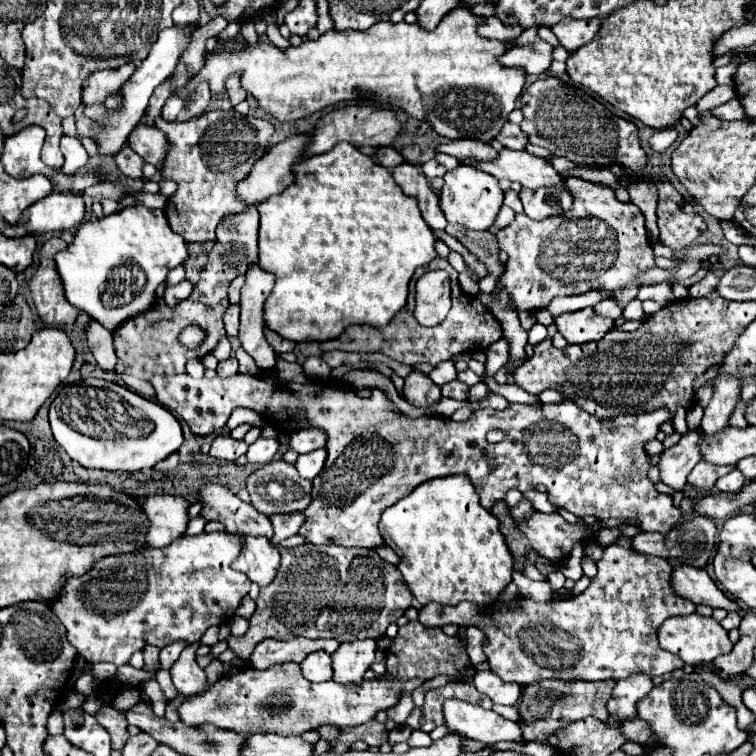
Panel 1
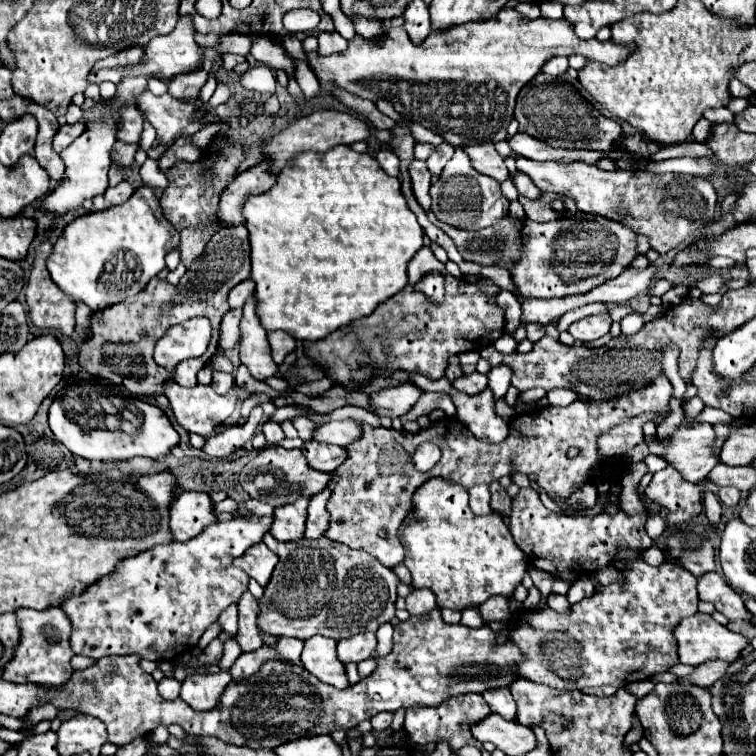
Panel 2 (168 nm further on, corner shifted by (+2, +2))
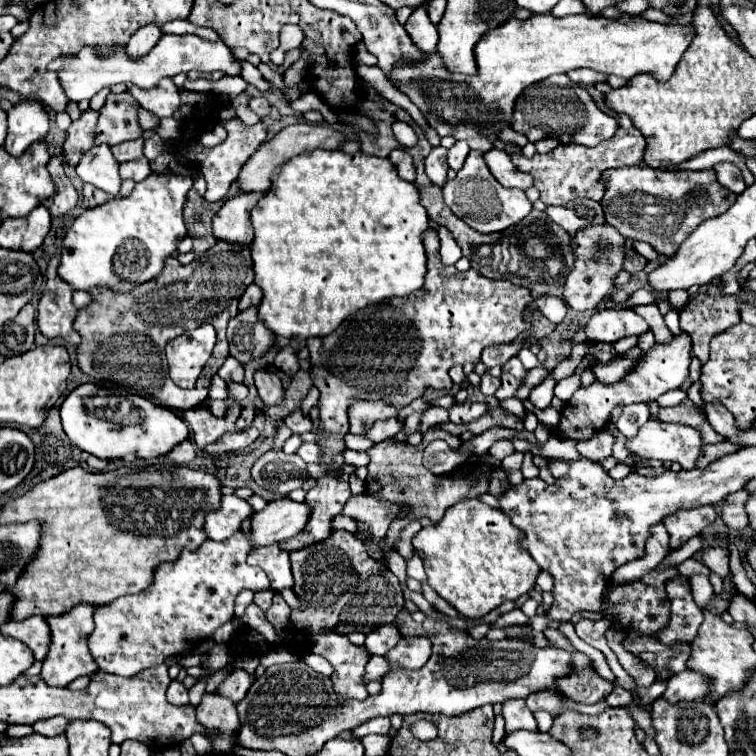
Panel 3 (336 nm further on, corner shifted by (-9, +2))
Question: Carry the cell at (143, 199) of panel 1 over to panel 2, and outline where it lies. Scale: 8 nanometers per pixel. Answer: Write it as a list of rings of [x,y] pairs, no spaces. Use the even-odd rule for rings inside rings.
[[[122,181],[116,187],[108,187],[104,197],[108,205],[120,205],[120,203],[126,203],[132,197],[132,193],[134,193],[134,187],[128,181]]]

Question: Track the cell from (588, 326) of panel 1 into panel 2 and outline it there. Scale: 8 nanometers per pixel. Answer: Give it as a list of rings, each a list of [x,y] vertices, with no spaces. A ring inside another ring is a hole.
[[[604,311],[604,313],[588,315],[588,317],[572,323],[568,327],[568,331],[574,335],[574,339],[584,343],[584,341],[594,341],[594,339],[600,339],[602,335],[606,335],[610,331],[610,325],[612,325],[612,319],[610,319],[608,311]]]

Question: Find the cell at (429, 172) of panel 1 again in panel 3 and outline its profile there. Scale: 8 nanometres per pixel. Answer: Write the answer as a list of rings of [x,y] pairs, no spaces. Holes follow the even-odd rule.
[[[457,141],[457,143],[449,149],[449,153],[447,153],[447,163],[449,163],[449,167],[455,169],[455,171],[459,171],[461,165],[463,165],[463,161],[465,161],[465,157],[467,157],[467,153],[469,153],[469,145],[467,145],[465,141]]]

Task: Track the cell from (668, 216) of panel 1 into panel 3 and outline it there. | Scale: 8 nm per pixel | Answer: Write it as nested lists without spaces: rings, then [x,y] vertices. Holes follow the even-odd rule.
[[[637,165],[637,167],[607,169],[607,171],[603,171],[599,181],[605,185],[605,193],[601,199],[605,221],[609,225],[613,225],[623,237],[627,237],[631,241],[645,241],[665,257],[675,255],[679,245],[687,239],[689,233],[695,231],[695,227],[701,221],[713,219],[715,215],[725,213],[735,203],[735,197],[737,197],[735,193],[731,193],[729,189],[725,189],[717,183],[713,169],[707,169],[707,171],[661,171],[661,169],[647,167],[647,165]]]

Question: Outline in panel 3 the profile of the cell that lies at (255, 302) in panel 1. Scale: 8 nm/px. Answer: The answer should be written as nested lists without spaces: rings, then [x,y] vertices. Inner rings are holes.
[[[259,367],[253,375],[255,379],[255,387],[259,391],[261,401],[265,403],[265,407],[271,405],[279,405],[281,397],[283,397],[283,385],[279,375],[275,375],[275,371],[271,371],[269,367]]]

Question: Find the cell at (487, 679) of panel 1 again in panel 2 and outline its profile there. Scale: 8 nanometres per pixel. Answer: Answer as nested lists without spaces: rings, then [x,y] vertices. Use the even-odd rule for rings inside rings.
[[[508,687],[504,689],[492,689],[484,693],[484,701],[488,703],[492,713],[502,715],[504,719],[514,719],[516,717],[516,703],[512,699],[512,693]]]

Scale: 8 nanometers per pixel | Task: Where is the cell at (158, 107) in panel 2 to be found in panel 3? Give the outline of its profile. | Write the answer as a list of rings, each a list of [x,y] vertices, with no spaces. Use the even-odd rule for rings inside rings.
[[[169,77],[163,79],[153,89],[141,89],[137,85],[131,85],[127,89],[143,109],[151,111],[159,119],[173,117],[173,113],[181,107],[181,93],[179,93],[179,89],[175,87],[175,83]]]

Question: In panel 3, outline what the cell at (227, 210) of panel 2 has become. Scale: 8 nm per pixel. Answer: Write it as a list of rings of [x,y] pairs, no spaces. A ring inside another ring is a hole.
[[[265,191],[257,193],[239,193],[223,203],[217,217],[213,217],[213,235],[217,239],[225,241],[241,241],[251,243],[253,241],[253,225],[249,219],[251,207],[257,205],[259,197],[265,195]]]

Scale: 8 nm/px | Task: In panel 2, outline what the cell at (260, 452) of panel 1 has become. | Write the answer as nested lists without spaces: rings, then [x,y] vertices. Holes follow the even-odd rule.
[[[268,419],[268,421],[264,423],[262,431],[264,431],[266,441],[268,441],[270,445],[276,445],[276,443],[280,443],[280,441],[284,439],[284,431],[282,431],[280,423],[276,423],[276,421],[272,421],[272,419]]]

